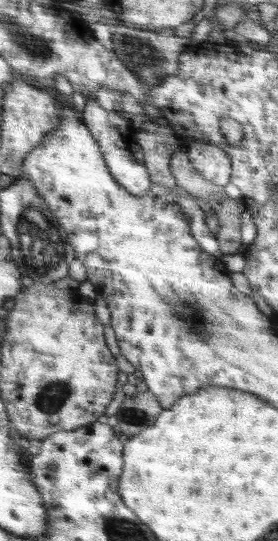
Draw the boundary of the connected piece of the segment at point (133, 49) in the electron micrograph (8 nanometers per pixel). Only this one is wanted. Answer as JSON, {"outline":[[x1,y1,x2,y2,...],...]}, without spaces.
{"outline":[[124,22,112,26,110,31,116,58,131,69,145,88,155,88,167,76,175,76,179,72,180,57,187,53,189,42,192,41,191,38,185,36,166,37,161,32,138,29]]}

